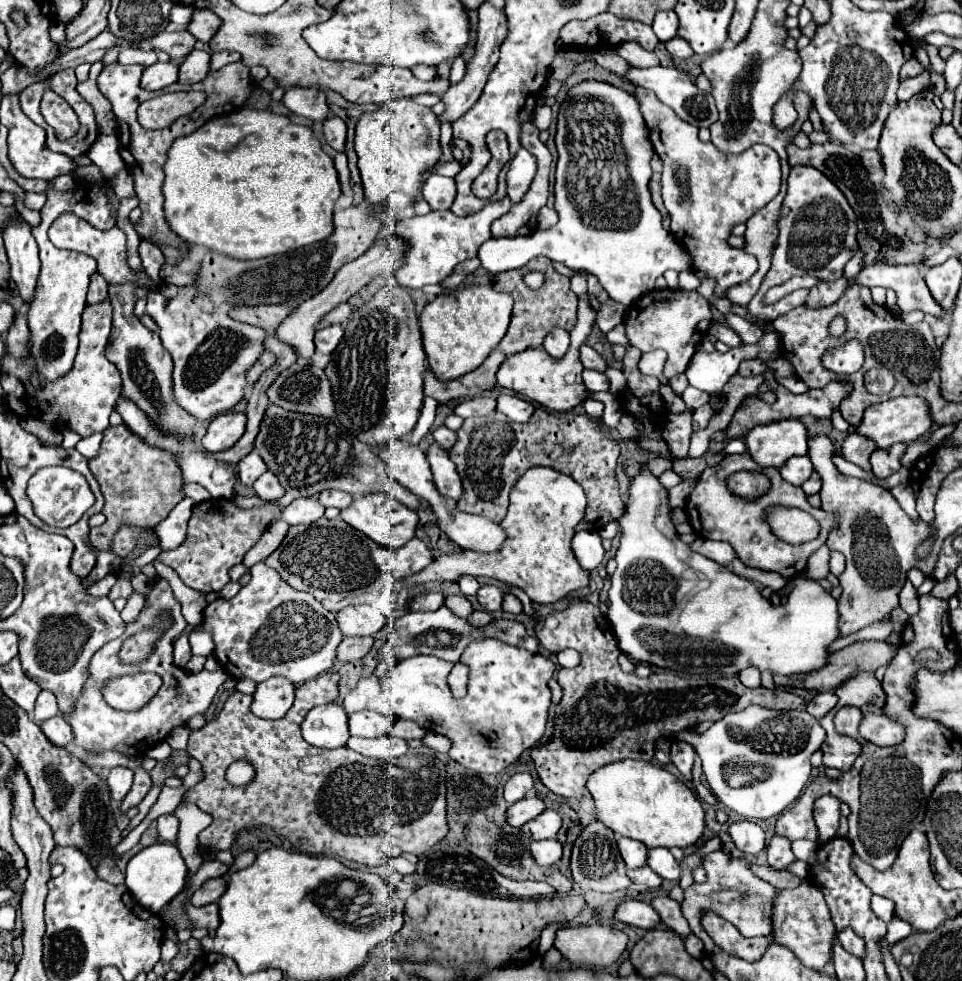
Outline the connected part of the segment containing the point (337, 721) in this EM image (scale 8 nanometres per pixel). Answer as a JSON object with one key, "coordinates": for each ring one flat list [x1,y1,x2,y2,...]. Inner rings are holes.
{"coordinates":[[341,703,317,705,303,719,301,733,309,745,325,749,341,747,351,737,347,717,349,715],[307,723,313,727,313,731,307,731]]}

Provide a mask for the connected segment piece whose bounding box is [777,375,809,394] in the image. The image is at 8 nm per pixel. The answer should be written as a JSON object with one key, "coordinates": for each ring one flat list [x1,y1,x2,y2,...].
{"coordinates":[[777,375,777,381,792,393,805,393,809,390,809,387,807,387,807,385,805,385,798,377,797,379,796,377,782,378]]}

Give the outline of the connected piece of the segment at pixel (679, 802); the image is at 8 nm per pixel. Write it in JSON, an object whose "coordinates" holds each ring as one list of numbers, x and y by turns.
{"coordinates":[[617,761,599,767,589,775,587,789,595,799,597,819,611,831,641,841,647,849,655,847,689,847,703,835,705,809,693,791,671,771,651,761]]}

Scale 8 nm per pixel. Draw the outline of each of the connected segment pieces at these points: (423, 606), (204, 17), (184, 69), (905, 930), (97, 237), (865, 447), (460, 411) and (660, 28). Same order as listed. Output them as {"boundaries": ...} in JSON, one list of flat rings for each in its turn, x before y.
{"boundaries":[[[441,593,421,595,421,597,415,597,411,601,413,611,437,611,441,605,443,605,443,595]],[[195,9,191,23,187,25,187,31,199,41,209,41,215,35,219,25,221,25,221,19,215,13,207,9]],[[193,49,183,59,183,63,179,65,179,79,177,79,177,83,193,85,193,83,205,79,207,73,209,73,209,53]],[[893,917,893,921,891,921,889,927,887,927,887,941,893,945,895,941,907,937,911,931,913,931,913,927,911,927,907,921,903,921,903,919,899,919,899,917]],[[61,215,49,229,49,239,55,247,61,247,61,249,73,249,73,251,79,251,79,253,87,253,89,257,93,257,99,265,99,273,107,279,107,283,133,283,137,287,145,287,149,289,151,287,151,277,141,271,141,273,135,273,129,263,127,263,127,235,115,225,113,229,109,231,97,231,93,229,87,221,75,217,75,215]],[[851,433,845,437,843,447,841,447,841,457,859,465,863,471,871,473,871,465,869,465,869,455,875,451,875,445,867,439,861,437,857,433]],[[473,397,473,399,465,399,461,403,455,405,455,415,467,419,467,417,481,417,487,415,491,411,495,411,495,399,493,397]],[[659,11,655,15,655,21,653,21,653,31,655,35,659,37,659,41,669,41,677,35,677,29,679,29,679,19,675,15,675,11]]]}

